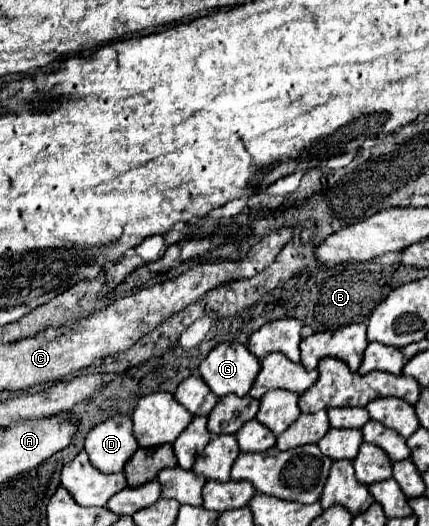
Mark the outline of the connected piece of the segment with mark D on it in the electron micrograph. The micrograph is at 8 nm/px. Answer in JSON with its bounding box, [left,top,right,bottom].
[85,414,139,474]

